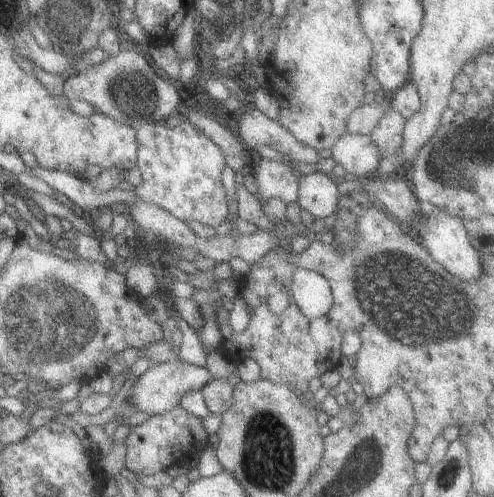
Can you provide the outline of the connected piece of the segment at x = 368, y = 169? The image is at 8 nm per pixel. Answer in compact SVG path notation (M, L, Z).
M346 132L334 143L331 151L332 160L340 164L345 172L363 179L374 176L381 161L371 135Z

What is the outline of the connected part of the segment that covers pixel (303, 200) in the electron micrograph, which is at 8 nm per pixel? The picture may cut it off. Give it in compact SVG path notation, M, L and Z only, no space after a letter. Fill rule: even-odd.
M312 172L299 179L297 203L300 210L310 212L316 219L326 218L338 210L338 185L323 172Z

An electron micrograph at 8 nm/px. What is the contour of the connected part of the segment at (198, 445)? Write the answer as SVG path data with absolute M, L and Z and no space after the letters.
M178 404L168 412L152 415L141 424L130 426L125 438L125 467L137 475L153 475L174 464L188 464L197 460L201 451L209 445L208 435L202 420Z

